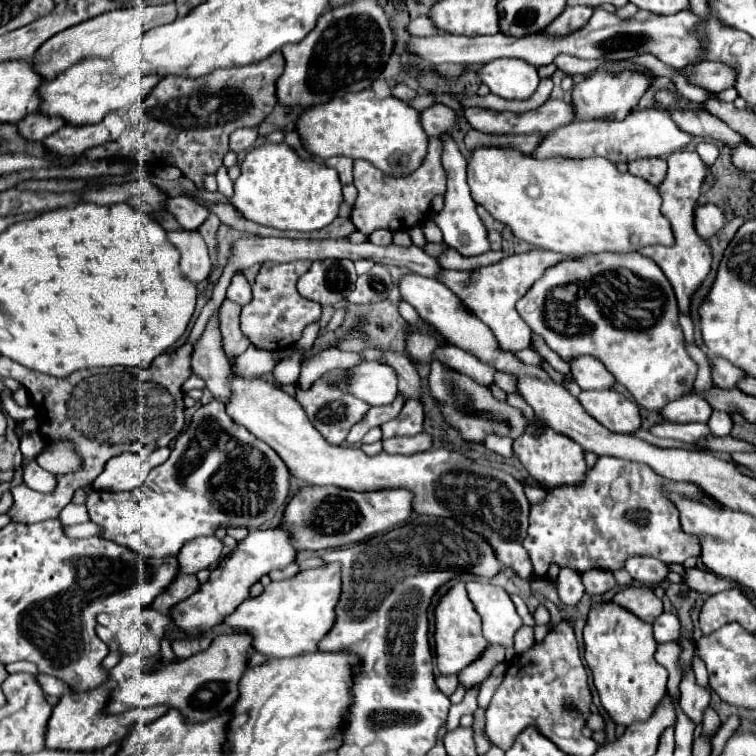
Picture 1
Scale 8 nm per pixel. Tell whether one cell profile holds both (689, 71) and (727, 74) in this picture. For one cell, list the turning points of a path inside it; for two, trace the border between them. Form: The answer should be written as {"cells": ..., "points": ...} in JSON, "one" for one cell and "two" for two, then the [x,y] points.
{"cells":"one","points":[[721,79]]}

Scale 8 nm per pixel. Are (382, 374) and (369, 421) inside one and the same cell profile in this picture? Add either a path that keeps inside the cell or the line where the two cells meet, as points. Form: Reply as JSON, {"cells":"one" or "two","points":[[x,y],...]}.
{"cells":"two","points":[[370,407],[390,405],[398,397],[398,394],[400,392]]}

